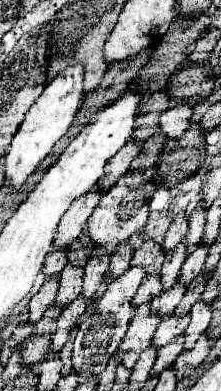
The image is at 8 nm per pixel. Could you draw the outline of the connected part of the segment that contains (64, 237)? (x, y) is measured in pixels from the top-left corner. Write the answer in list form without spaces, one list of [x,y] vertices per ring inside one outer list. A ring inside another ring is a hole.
[[[94,186],[94,190],[90,190],[88,194],[80,196],[76,202],[72,202],[72,206],[68,208],[68,212],[64,214],[64,218],[60,220],[56,232],[54,232],[54,246],[64,248],[70,246],[84,230],[92,210],[98,206],[100,202],[100,188]]]

